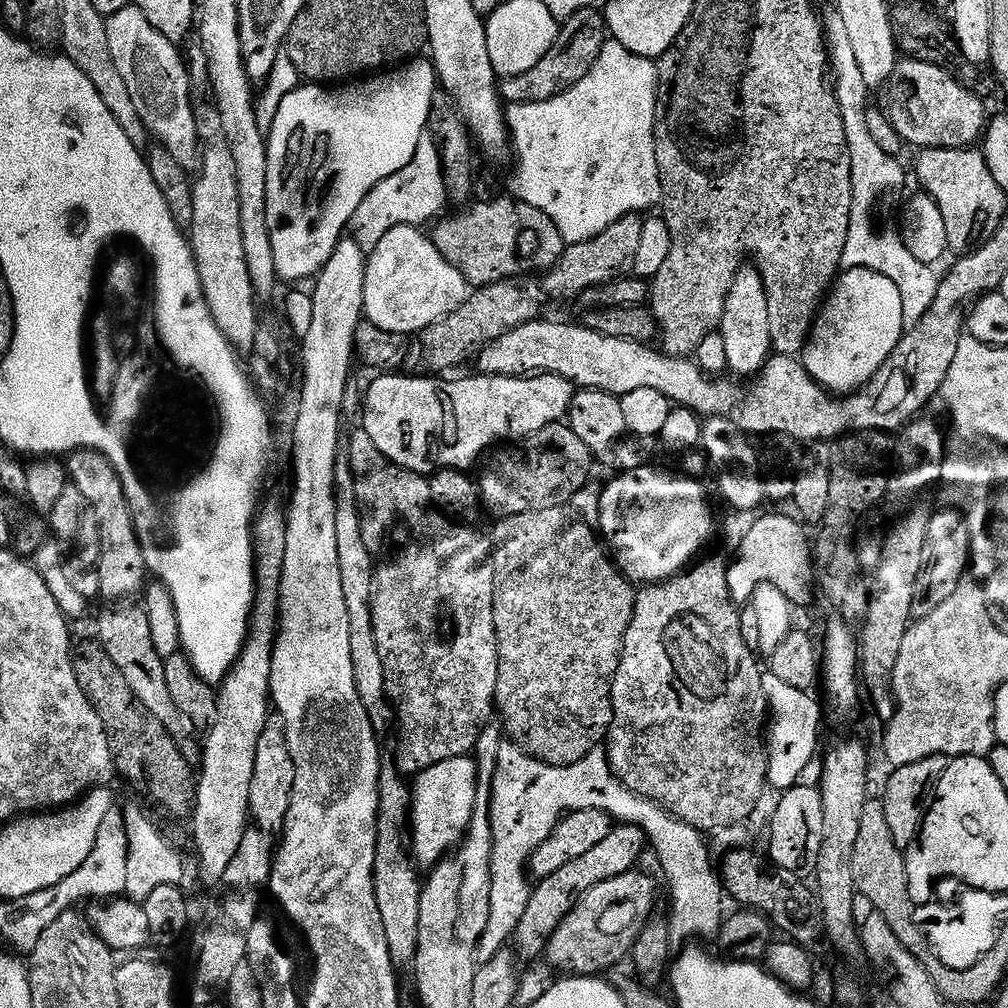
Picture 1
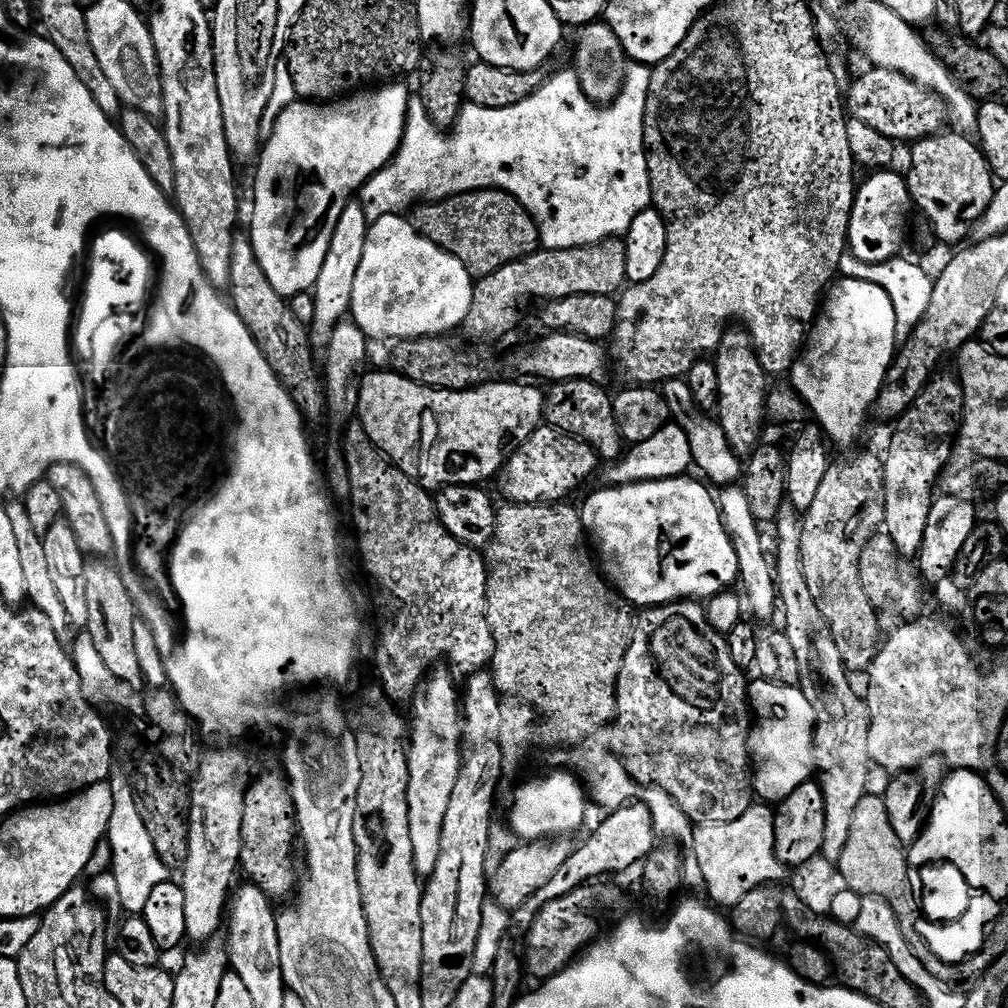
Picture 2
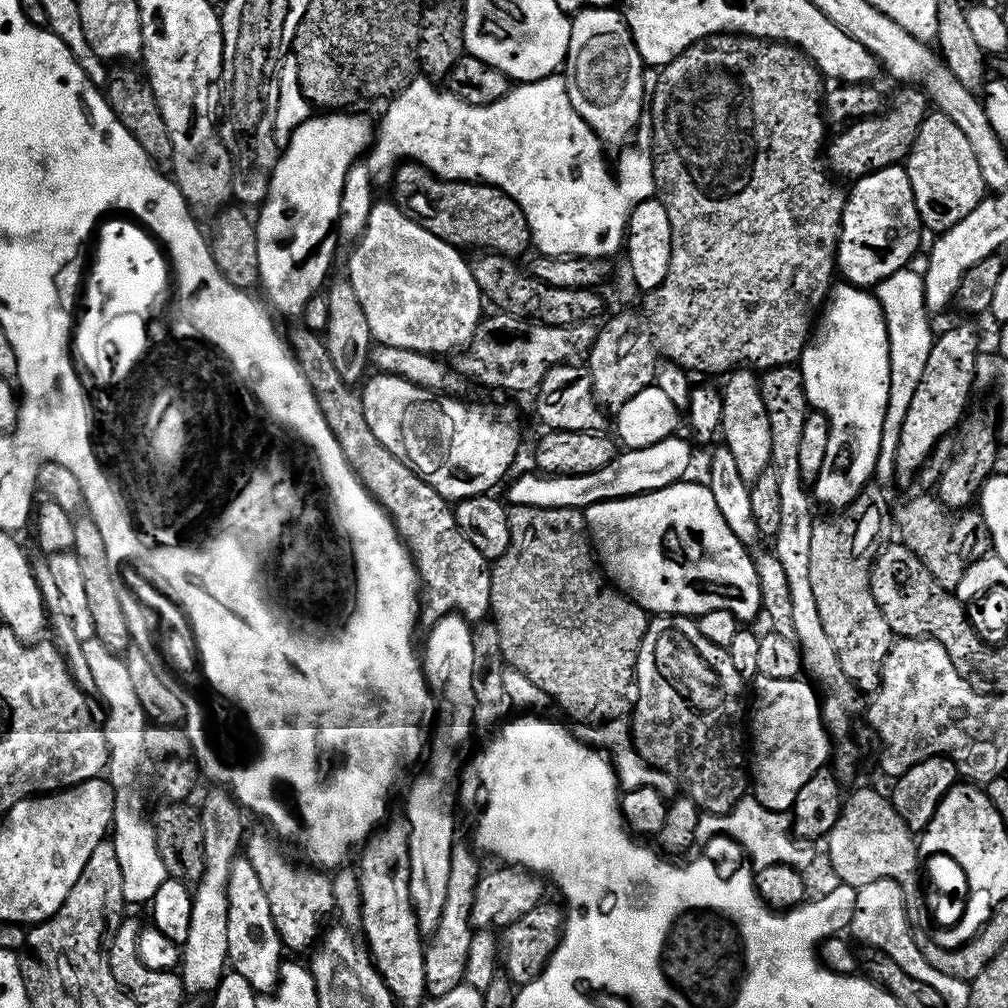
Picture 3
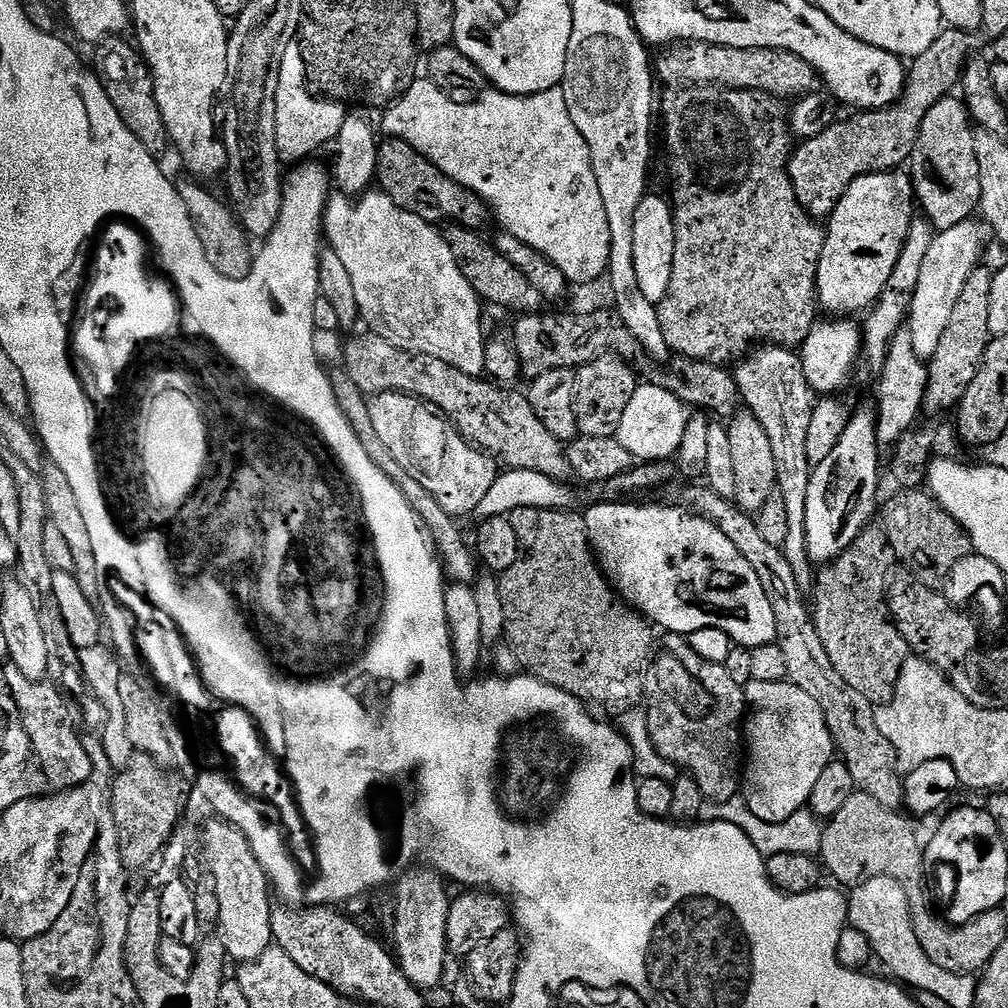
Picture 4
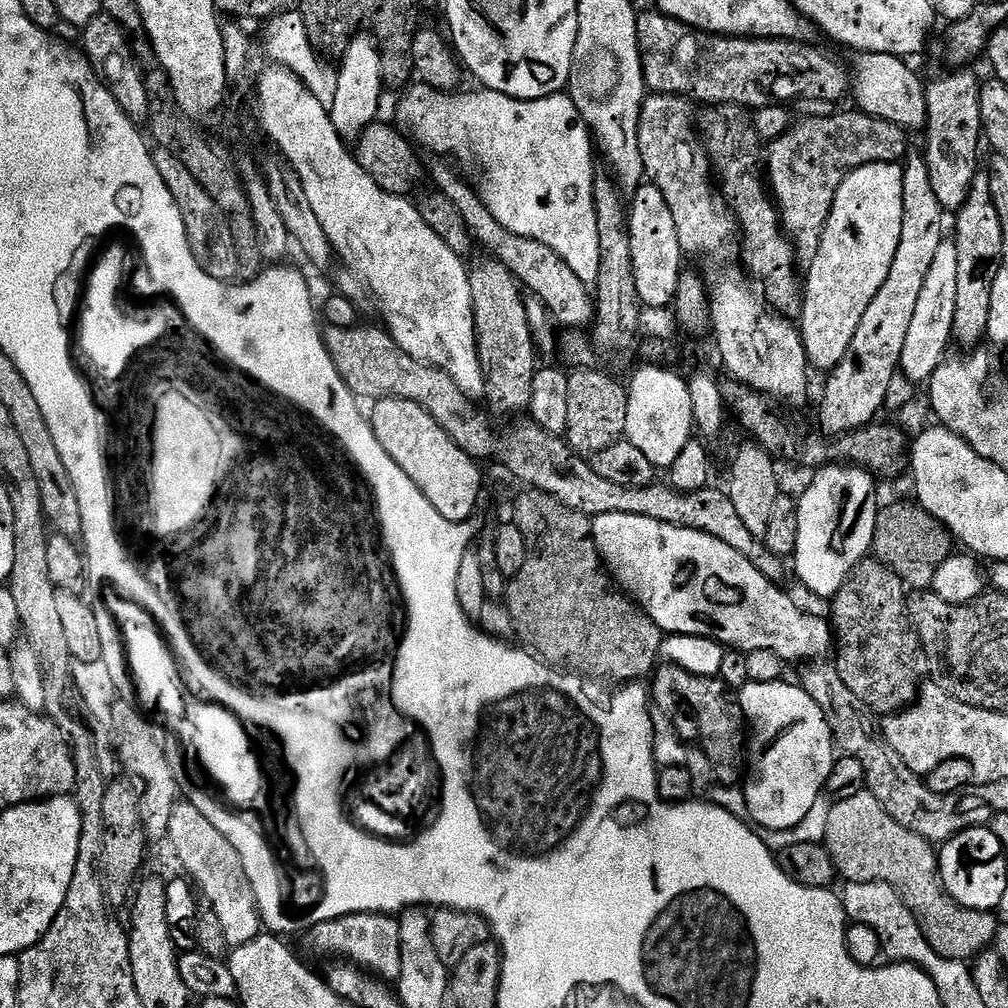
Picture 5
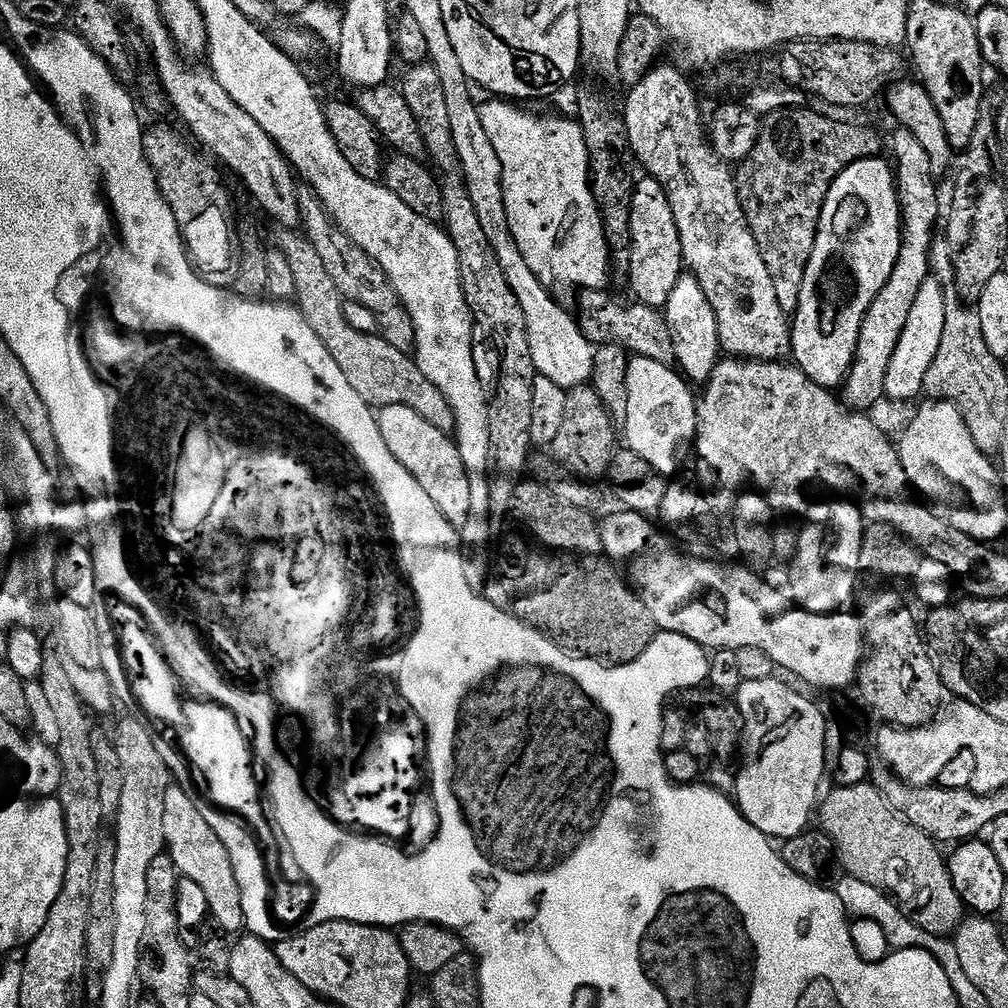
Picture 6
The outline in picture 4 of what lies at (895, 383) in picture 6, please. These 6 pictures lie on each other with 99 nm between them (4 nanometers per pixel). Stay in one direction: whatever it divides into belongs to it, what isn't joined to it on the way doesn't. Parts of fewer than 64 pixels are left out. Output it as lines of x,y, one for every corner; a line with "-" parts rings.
979,219
963,220
958,226
950,226
950,230
936,232
930,242
930,250
922,262
922,275
918,277
918,290
912,295
912,309
908,312
906,331
912,335
914,352
921,360
932,359
934,350
938,350
938,342
946,326
950,323
950,313
962,295
962,286
966,286
966,278
975,268
981,267
980,255
990,240
990,228

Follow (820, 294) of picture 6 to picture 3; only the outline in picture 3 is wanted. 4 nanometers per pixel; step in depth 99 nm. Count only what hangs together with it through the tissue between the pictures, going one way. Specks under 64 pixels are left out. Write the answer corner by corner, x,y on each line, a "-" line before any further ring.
897,166
861,176
846,196
840,247
836,249
838,272
855,288
875,289
886,278
905,271
920,248
926,229
918,214
914,186
907,167

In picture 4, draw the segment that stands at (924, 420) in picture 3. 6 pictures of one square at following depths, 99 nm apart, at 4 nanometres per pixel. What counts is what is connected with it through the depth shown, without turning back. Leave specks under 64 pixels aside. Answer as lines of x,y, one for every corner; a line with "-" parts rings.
987,266
975,268
966,278
966,286
962,286
962,295
950,313
950,323
938,342
938,350
934,350
932,359
927,361
928,381
924,387
923,411
948,412
959,405
966,394
966,386
974,382
974,374
978,374
978,366
982,366
982,354
986,354
986,346
992,339
990,334
990,286
993,269

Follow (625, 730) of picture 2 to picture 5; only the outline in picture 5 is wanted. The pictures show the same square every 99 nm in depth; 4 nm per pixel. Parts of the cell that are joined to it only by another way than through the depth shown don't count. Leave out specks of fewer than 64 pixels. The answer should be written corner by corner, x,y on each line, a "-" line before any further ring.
671,662
663,666
655,671
656,681
650,684
654,704
664,711
664,719
672,724
680,739
704,751
706,758
712,763
715,779
721,785
739,785
742,780
742,769
746,764
746,721
737,697
724,684
724,681
715,675
695,676
685,668
680,668

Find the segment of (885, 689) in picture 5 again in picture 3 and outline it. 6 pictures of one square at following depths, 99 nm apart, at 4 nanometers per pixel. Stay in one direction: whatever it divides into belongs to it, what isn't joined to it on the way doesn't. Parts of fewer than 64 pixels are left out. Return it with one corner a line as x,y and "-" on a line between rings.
869,486
850,507
839,514
829,515
832,516
829,520
817,519
810,545
810,583
814,589
814,599
818,601
818,615
822,618
822,626
830,642
834,642
834,650
838,650
838,662
842,662
846,678
850,678
852,685
864,694
879,692
886,658
894,643
890,622
886,622
882,610
878,610
878,602
874,602
874,590
870,586
872,564
889,539
888,531
891,533
894,528
890,504
888,508
888,500
884,496
885,489

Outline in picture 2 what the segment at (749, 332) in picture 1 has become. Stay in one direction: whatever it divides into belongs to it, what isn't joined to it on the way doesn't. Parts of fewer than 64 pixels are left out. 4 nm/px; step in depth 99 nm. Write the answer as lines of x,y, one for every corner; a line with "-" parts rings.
729,330
724,333
720,347
714,353
720,390
718,419
725,430
729,446
739,454
751,454
761,443
760,427
766,421
769,373
764,370
764,360
756,351
755,343
747,330

